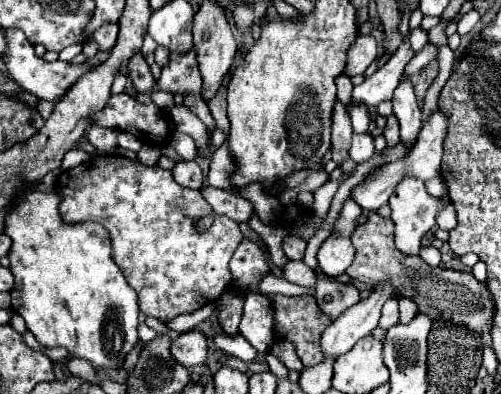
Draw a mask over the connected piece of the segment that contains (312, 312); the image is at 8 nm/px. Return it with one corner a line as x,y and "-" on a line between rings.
268,294
270,302
272,302
272,318
274,318
274,334
282,340
288,340
290,344
294,344
298,358
302,360
304,366
316,366
318,362
322,362
324,352
320,348
320,336
326,330
326,326
330,326
330,316
326,316
318,304
314,296
284,296
284,294

